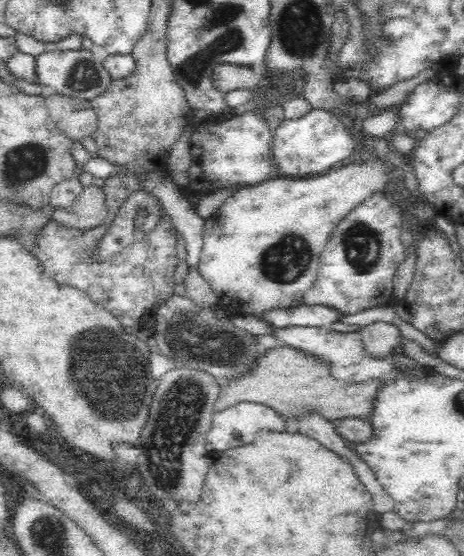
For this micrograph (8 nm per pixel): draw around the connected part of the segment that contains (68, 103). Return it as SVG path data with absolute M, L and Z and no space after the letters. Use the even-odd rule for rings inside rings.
M47 92L45 104L59 132L71 138L73 142L93 136L93 132L99 128L99 116L93 104L87 100L77 100L65 94Z

